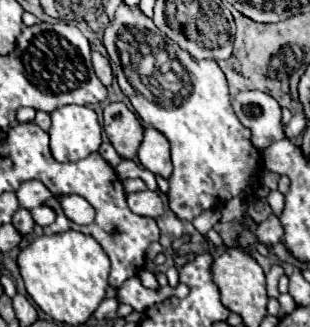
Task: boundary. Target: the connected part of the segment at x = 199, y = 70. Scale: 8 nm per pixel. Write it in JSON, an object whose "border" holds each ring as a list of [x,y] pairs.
{"border":[[[168,42],[168,48],[174,50],[176,60],[180,62],[186,76],[178,78],[178,80],[164,80],[164,82],[142,80],[142,92],[136,92],[136,88],[130,84],[128,76],[122,72],[118,52],[112,48],[108,48],[108,50],[112,54],[112,62],[116,64],[114,68],[116,68],[116,78],[120,82],[120,88],[128,94],[138,116],[144,120],[144,124],[162,132],[170,142],[172,164],[174,164],[174,170],[168,178],[168,184],[170,184],[168,206],[170,206],[170,210],[180,220],[194,220],[200,212],[210,210],[210,208],[218,208],[224,202],[232,200],[234,196],[240,196],[246,190],[248,180],[256,178],[256,172],[260,168],[260,154],[258,154],[258,148],[252,144],[250,130],[244,128],[240,124],[240,120],[234,116],[234,110],[230,106],[230,96],[228,96],[228,84],[226,84],[226,78],[224,78],[220,66],[214,60],[194,60],[188,52],[182,52],[172,42]]]}

